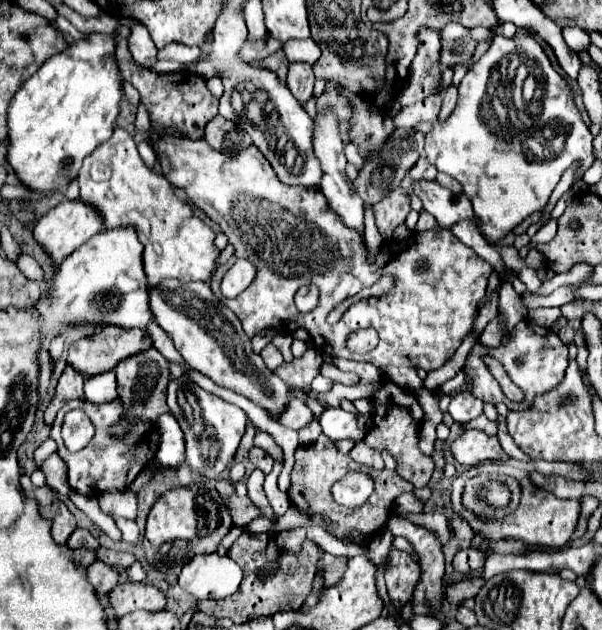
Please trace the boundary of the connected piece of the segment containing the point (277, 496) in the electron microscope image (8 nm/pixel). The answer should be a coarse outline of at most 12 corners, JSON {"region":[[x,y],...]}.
{"region":[[274,463],[266,475],[264,491],[276,515],[284,515],[290,507],[288,495],[280,493],[276,479],[282,471],[280,463]]}

